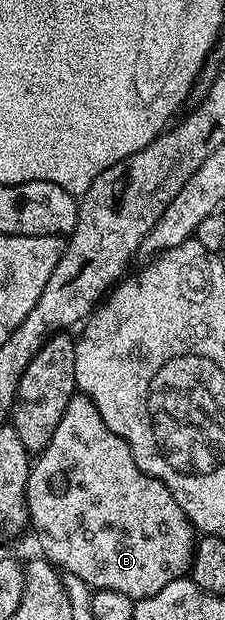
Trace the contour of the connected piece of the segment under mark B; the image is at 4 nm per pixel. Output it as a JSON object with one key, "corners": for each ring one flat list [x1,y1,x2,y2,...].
{"corners":[[76,395,70,400,68,407,64,407,64,415,60,415,60,423,57,424,56,431,52,431,52,439,48,443,48,447,44,447,42,452,33,458,26,484,26,510,30,512,29,528,32,533,34,529,35,535,38,536,38,545,42,548,39,549,41,556,62,573,71,573,84,579,84,583,88,583,91,590,120,591,120,595,128,595,136,602,148,595,156,595,156,591,160,591,160,587,168,587,168,583,181,581,189,574,196,544,194,526,184,515,180,503,176,503,176,499,172,499,172,491,168,491,168,487,164,487,164,483,160,483,160,479,140,471,140,467,134,462,134,456,128,443,109,429,104,423,104,419,100,419,100,413,96,411,90,397]]}

